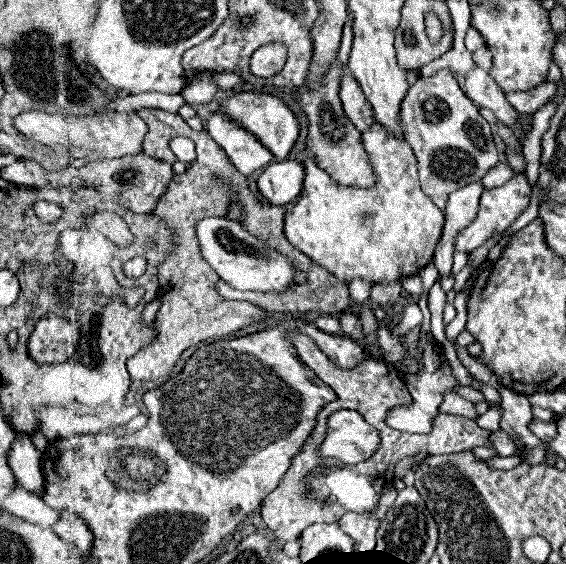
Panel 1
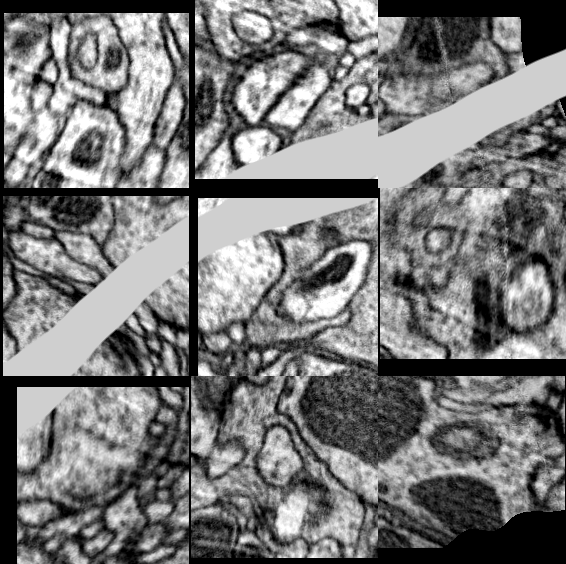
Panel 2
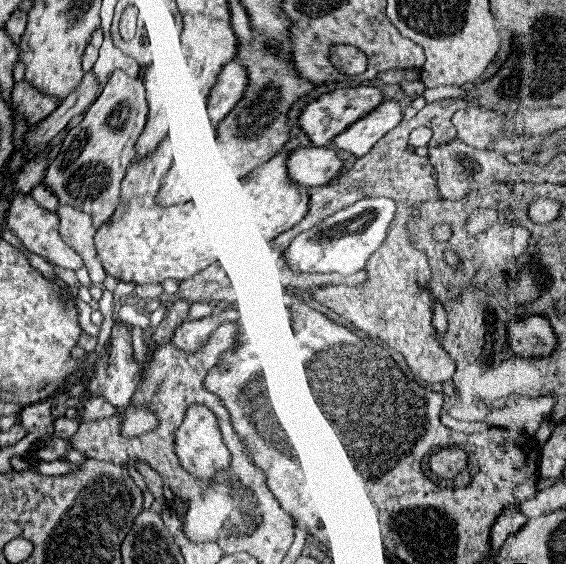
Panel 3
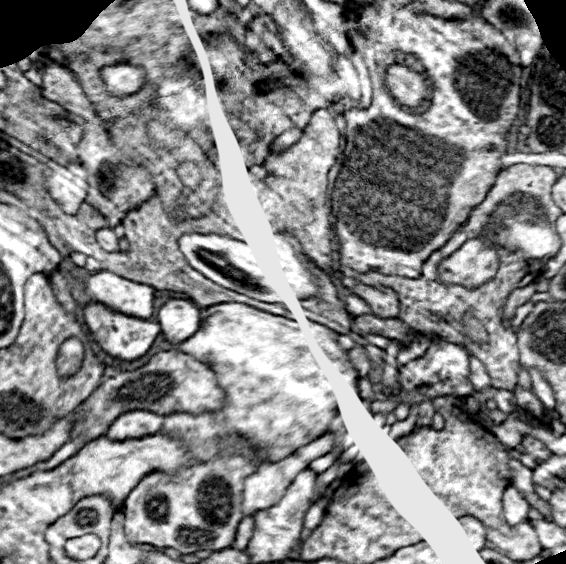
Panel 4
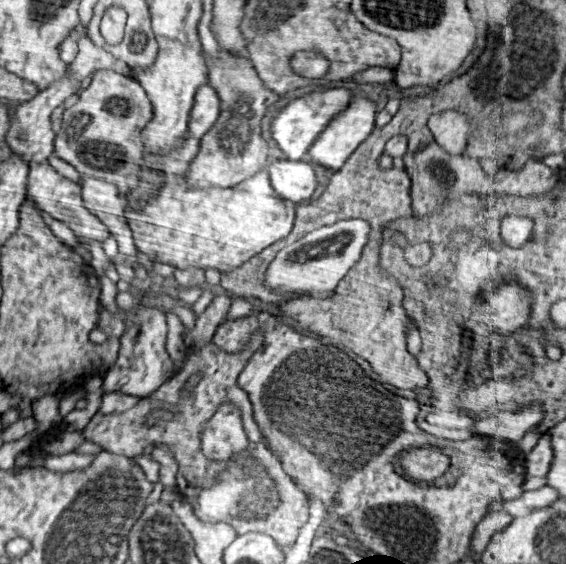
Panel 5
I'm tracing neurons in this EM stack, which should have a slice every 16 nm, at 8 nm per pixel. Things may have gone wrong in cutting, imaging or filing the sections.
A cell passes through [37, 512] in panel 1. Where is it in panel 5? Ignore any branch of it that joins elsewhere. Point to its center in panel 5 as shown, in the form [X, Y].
[538, 499]

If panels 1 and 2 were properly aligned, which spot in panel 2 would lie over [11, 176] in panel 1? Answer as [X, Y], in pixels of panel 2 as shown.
[540, 143]

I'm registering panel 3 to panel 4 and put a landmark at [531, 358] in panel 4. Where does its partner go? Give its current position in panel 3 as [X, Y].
[93, 470]

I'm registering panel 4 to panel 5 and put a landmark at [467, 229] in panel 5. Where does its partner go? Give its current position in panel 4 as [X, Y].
[147, 128]

